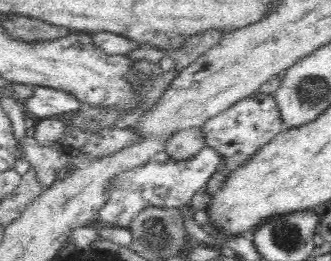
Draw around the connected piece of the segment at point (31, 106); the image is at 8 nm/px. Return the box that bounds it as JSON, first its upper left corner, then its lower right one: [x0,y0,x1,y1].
[22,86,84,120]

